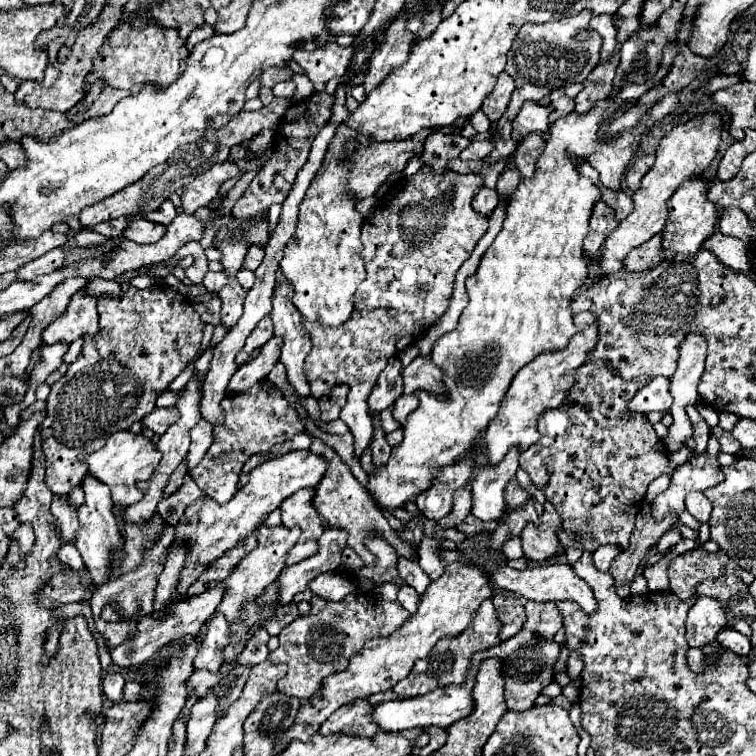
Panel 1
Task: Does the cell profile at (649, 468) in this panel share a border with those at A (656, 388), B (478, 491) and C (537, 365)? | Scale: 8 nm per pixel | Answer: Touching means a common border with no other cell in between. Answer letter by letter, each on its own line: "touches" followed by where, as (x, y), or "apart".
A: touches (634, 396)
B: touches (518, 459)
C: touches (554, 408)

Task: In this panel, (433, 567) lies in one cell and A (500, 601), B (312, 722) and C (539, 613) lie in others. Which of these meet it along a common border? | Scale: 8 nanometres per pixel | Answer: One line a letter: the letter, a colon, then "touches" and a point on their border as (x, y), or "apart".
A: apart
B: touches (440, 576)
C: apart

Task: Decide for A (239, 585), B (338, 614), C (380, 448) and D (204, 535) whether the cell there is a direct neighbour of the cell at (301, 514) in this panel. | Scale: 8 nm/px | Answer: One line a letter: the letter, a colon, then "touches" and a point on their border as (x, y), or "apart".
A: touches (290, 527)
B: apart
C: apart
D: touches (295, 493)

